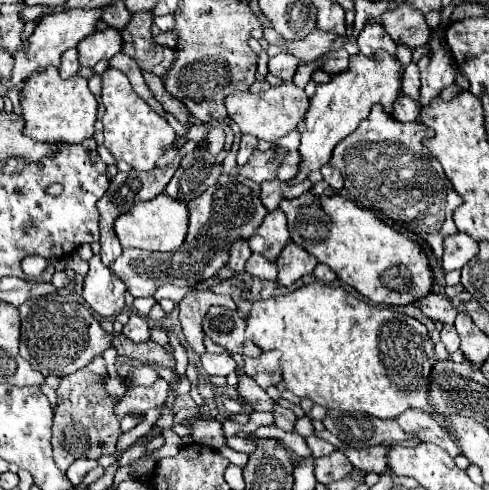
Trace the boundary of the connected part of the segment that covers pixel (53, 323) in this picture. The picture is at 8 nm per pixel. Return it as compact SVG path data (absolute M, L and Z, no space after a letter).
M48 294L42 298L26 300L20 306L22 318L22 334L20 334L20 356L32 364L32 368L40 370L44 376L58 376L64 378L74 374L76 370L88 366L96 356L102 356L110 346L118 350L118 356L134 358L138 362L156 364L168 370L174 370L176 360L174 356L154 340L136 344L122 334L108 334L100 328L96 316L86 308L78 298L70 294Z

